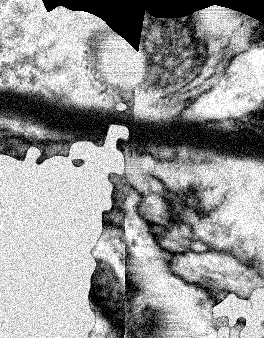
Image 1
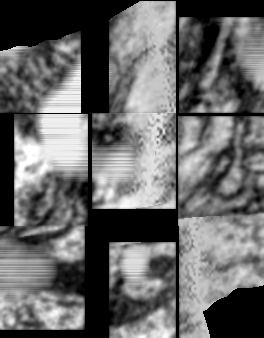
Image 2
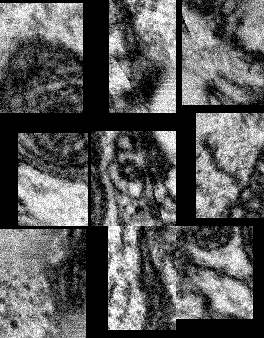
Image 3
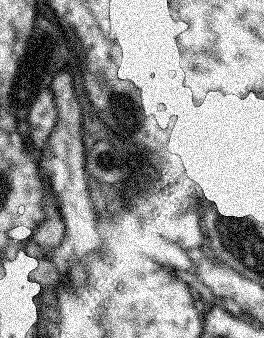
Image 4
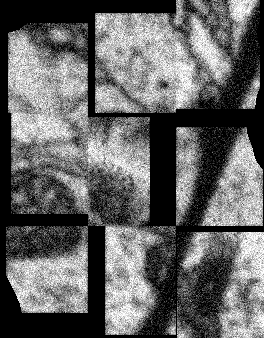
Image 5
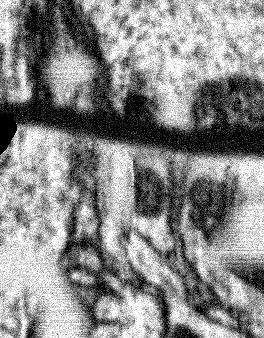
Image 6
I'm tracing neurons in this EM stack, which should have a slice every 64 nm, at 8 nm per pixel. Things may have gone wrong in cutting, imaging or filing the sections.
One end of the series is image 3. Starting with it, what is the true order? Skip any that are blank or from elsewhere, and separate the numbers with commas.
3, 6, 2, 4, 1, 5

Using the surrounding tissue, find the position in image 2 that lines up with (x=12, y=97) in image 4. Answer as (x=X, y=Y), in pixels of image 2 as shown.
(x=128, y=320)

